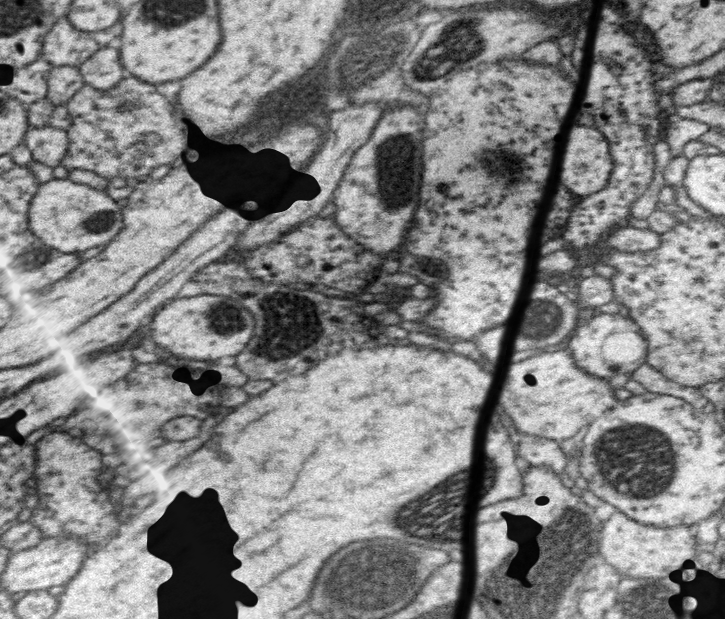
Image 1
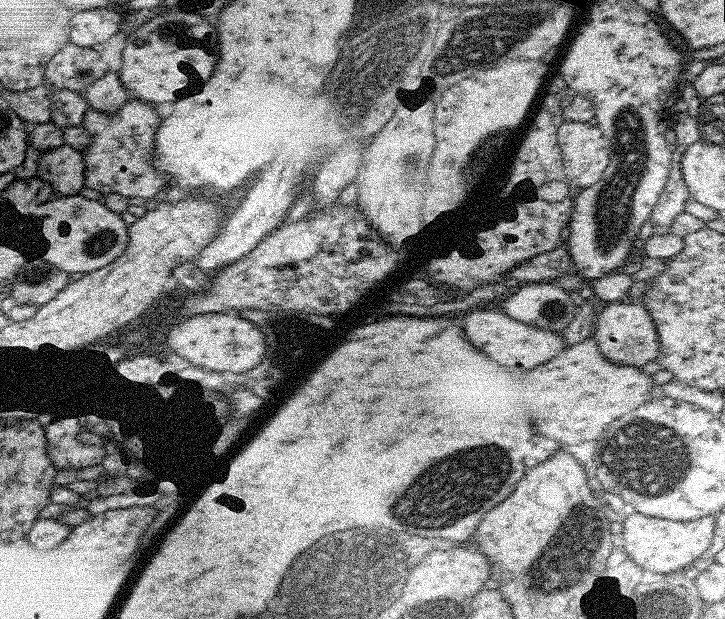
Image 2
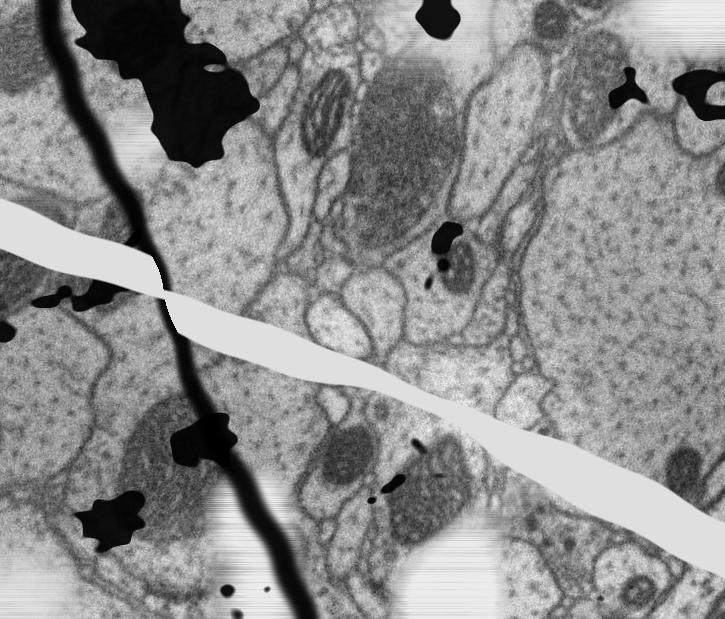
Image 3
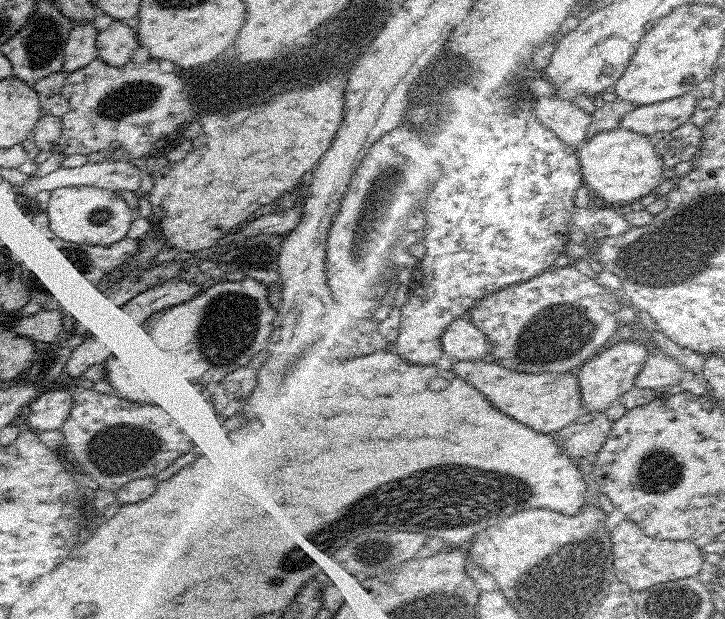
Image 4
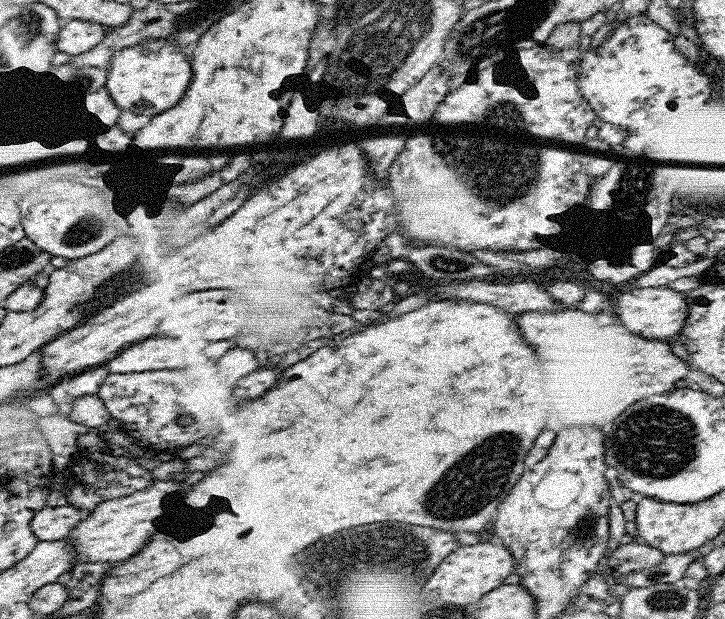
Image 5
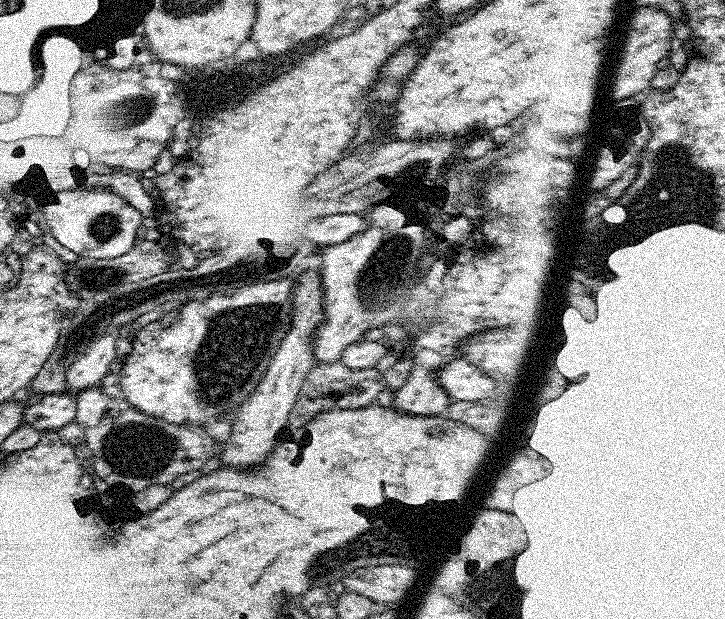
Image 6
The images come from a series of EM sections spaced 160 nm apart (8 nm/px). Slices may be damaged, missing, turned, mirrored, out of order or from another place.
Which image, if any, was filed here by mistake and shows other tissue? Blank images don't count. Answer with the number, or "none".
3

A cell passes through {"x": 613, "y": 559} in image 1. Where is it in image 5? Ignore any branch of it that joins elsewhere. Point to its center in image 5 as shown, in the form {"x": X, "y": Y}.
{"x": 675, "y": 528}

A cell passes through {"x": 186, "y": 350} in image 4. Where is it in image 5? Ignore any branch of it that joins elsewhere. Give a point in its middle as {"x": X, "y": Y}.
{"x": 218, "y": 315}

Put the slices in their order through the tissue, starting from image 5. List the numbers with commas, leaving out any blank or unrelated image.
5, 2, 1, 4, 6

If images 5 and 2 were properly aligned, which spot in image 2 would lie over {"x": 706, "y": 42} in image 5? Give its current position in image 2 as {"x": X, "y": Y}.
{"x": 691, "y": 16}

